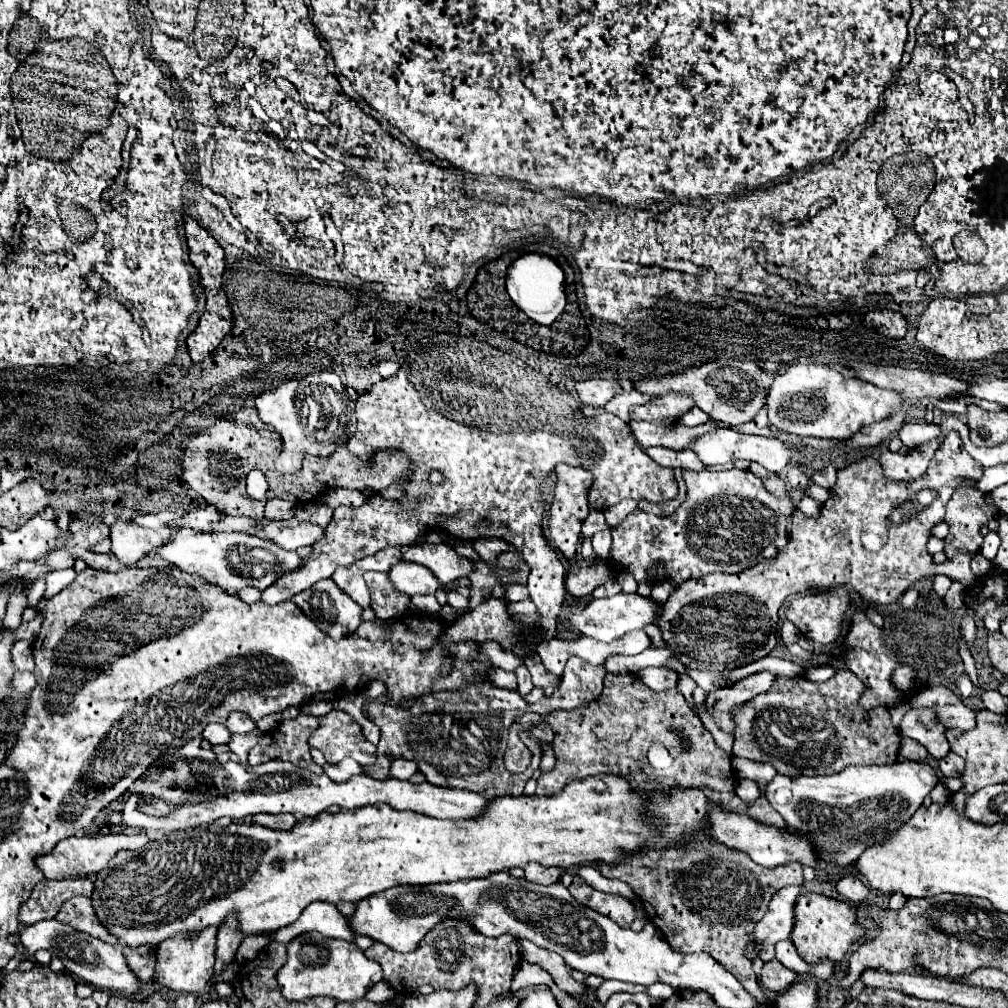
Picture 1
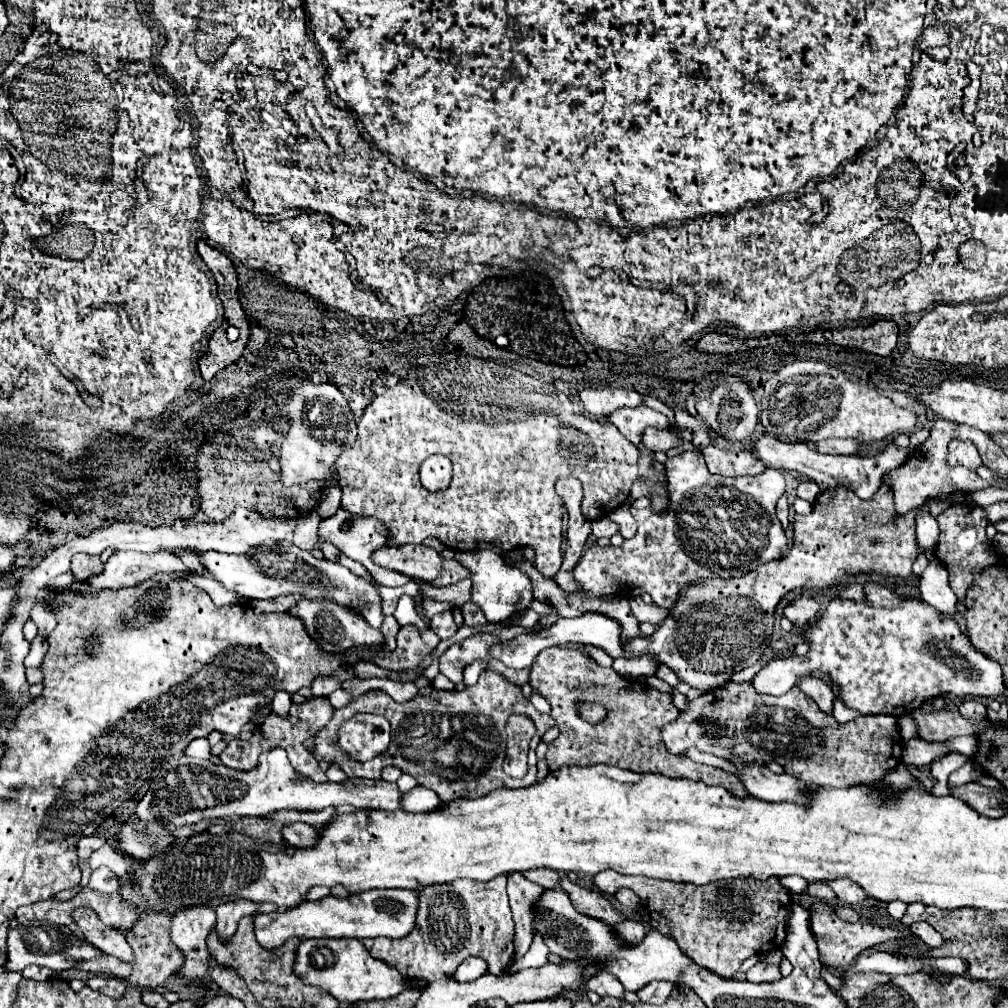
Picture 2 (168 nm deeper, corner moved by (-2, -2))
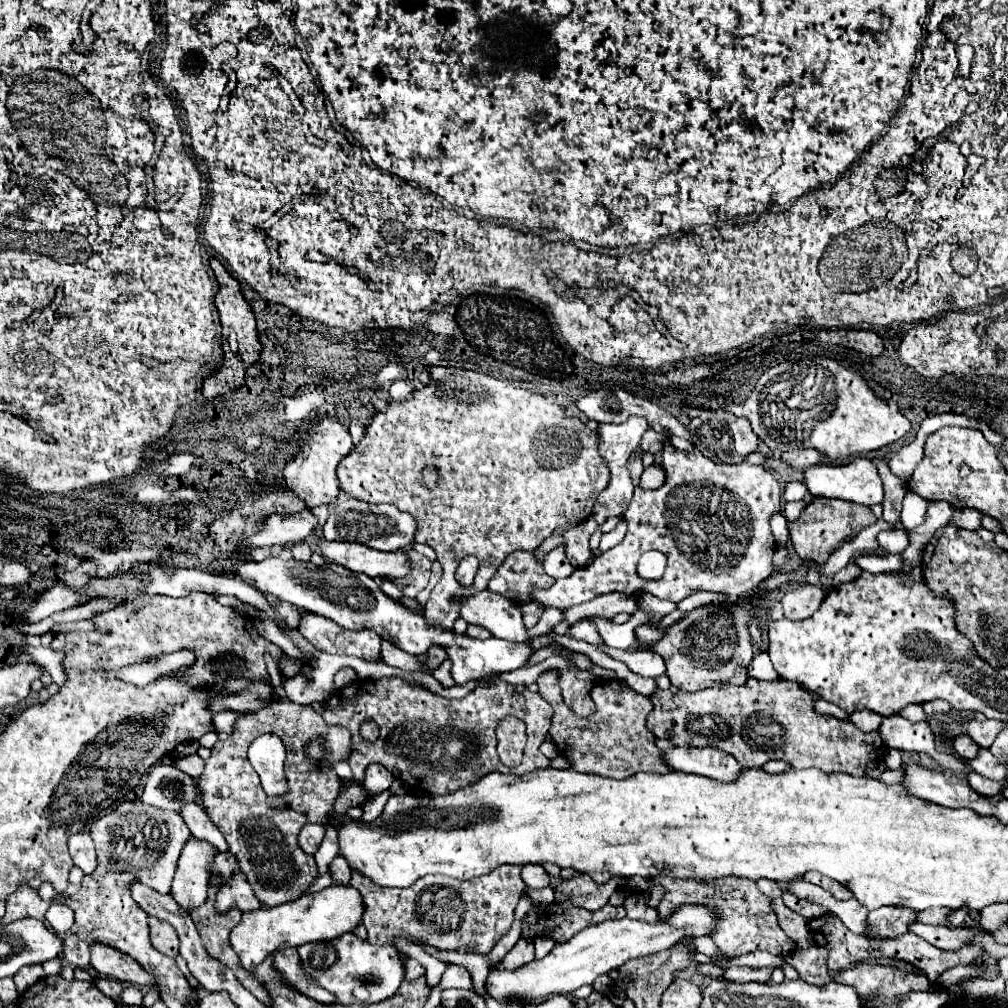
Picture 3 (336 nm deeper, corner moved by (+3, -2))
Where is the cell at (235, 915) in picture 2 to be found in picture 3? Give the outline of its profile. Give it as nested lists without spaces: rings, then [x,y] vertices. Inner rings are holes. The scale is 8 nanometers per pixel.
[[[233,872],[231,880],[225,882],[219,888],[217,910],[225,912],[229,908],[239,908],[241,912],[251,912],[251,910],[259,910],[261,908],[259,900],[255,900],[255,894],[253,894],[251,886],[247,884],[243,872]]]

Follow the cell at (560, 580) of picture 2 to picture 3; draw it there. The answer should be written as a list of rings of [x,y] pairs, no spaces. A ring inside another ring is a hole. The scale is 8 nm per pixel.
[[[513,552],[499,566],[495,578],[489,582],[489,590],[497,592],[517,604],[535,602],[531,596],[533,588],[549,588],[553,578],[543,572],[543,566],[531,552]]]

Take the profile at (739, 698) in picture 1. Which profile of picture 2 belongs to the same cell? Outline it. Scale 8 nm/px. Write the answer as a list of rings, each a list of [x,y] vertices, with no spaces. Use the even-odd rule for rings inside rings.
[[[866,584],[864,592],[866,602],[852,602],[844,598],[832,600],[824,616],[806,634],[810,652],[806,656],[772,660],[754,676],[752,680],[754,690],[760,694],[780,696],[796,684],[798,676],[830,674],[834,694],[840,694],[842,690],[842,700],[848,708],[854,708],[860,714],[892,714],[892,716],[912,714],[928,698],[936,698],[946,692],[974,698],[1004,694],[1000,666],[988,656],[982,656],[982,652],[970,644],[970,640],[960,632],[958,622],[954,618],[942,616],[936,608],[932,608],[922,600],[902,600],[896,592],[876,584]]]

